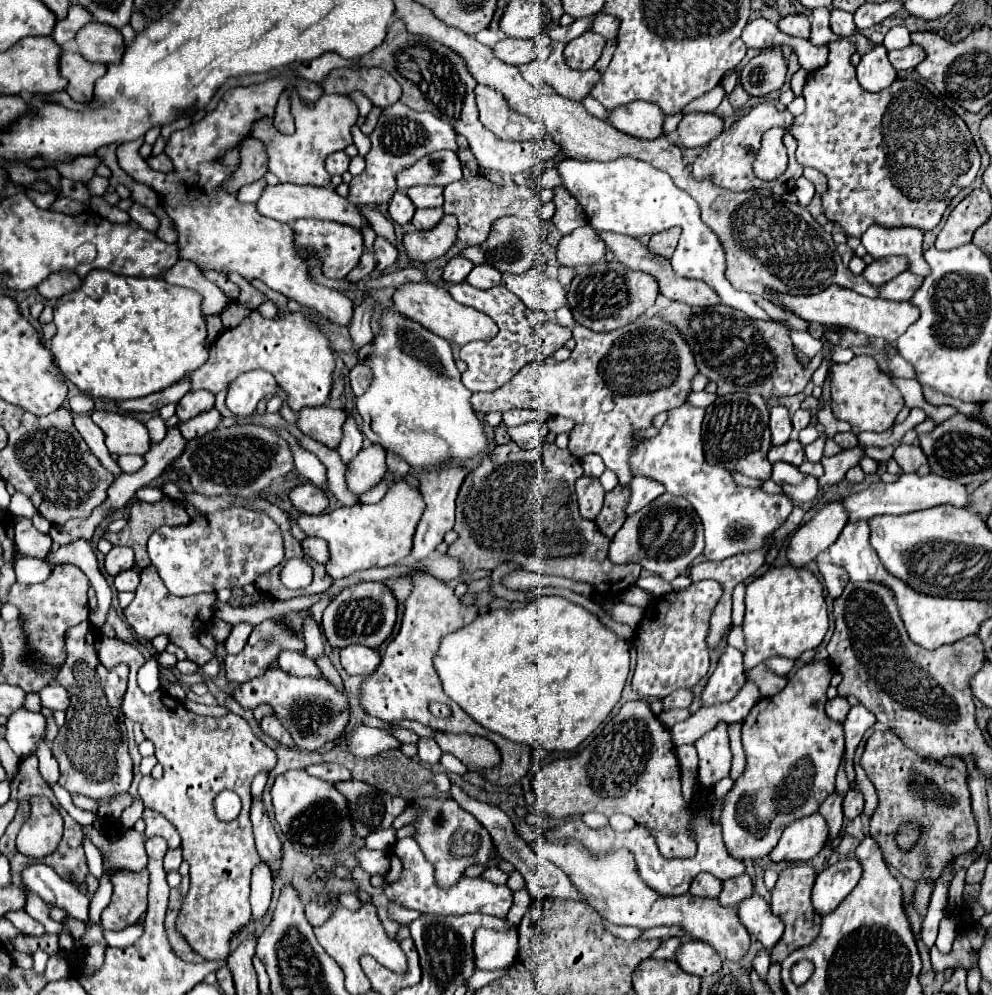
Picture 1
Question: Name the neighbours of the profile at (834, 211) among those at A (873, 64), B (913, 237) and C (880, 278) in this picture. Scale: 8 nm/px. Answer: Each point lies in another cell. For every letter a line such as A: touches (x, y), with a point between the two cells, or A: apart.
A: touches (868, 90)
B: touches (893, 228)
C: apart

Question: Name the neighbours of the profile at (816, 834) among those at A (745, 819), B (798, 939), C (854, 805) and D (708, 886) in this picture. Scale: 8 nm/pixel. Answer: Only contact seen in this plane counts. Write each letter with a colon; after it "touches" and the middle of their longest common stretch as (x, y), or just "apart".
A: touches (787, 826)
B: touches (798, 863)
C: apart
D: apart

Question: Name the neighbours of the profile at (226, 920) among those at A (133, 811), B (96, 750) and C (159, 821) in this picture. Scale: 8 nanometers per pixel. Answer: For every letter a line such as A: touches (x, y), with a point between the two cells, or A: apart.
A: touches (142, 801)
B: touches (111, 668)
C: touches (167, 820)

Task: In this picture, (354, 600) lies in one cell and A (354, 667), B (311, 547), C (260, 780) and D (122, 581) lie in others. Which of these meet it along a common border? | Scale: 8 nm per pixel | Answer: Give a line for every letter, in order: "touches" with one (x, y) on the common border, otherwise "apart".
A: touches (359, 644)
B: apart
C: apart
D: apart

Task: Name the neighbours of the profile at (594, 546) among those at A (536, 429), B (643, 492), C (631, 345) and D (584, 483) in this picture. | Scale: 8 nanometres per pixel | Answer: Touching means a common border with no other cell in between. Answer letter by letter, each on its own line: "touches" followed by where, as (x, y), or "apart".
A: touches (530, 450)
B: apart
C: touches (573, 454)
D: touches (578, 502)

